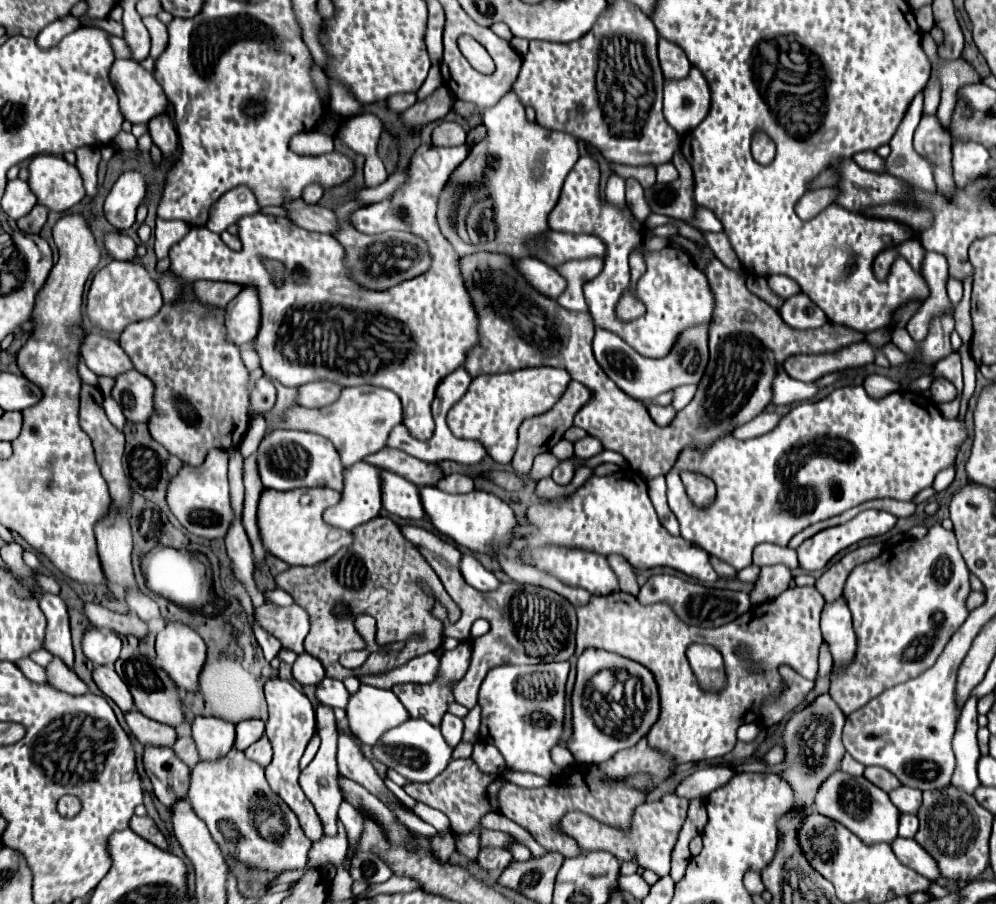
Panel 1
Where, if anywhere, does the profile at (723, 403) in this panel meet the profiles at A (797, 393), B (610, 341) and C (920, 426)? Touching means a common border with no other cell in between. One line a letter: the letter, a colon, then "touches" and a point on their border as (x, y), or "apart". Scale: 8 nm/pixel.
A: touches (771, 384)
B: touches (615, 383)
C: touches (698, 449)

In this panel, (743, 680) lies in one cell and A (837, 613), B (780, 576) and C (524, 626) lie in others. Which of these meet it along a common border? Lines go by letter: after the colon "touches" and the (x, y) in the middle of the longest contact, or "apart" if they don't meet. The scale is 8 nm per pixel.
A: touches (820, 623)
B: touches (770, 599)
C: touches (575, 630)

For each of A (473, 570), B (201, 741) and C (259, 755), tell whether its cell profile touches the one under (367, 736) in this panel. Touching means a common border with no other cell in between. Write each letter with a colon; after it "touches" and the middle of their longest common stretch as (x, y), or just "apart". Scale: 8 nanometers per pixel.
A: apart
B: apart
C: apart

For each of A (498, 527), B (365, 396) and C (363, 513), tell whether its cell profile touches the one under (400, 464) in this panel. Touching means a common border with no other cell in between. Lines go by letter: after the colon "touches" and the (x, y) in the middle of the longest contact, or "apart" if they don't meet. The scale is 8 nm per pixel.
A: touches (427, 485)
B: touches (375, 452)
C: touches (372, 465)

